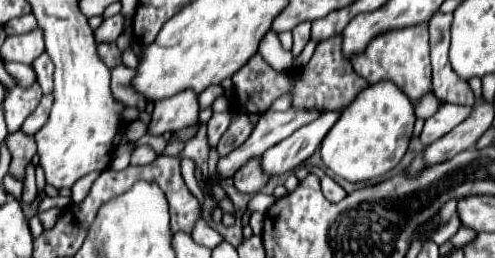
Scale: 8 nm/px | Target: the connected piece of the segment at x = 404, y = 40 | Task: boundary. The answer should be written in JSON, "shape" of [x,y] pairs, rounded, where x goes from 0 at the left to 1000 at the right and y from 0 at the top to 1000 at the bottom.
{"shape":[[[834,97],[822,112],[798,112],[762,136],[729,205],[709,221],[717,283],[741,306],[749,329],[766,314],[794,314],[830,391],[871,360],[871,236],[867,236],[867,128],[863,97]]]}

